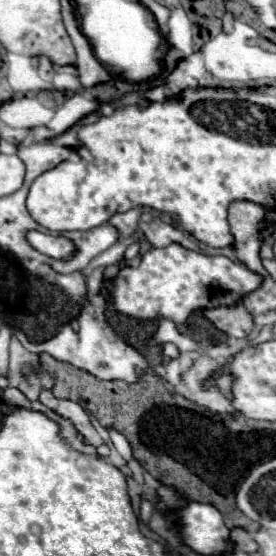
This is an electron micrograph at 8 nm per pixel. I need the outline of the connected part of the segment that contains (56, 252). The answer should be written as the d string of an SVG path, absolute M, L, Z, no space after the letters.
M28 232L28 240L36 250L52 258L68 258L74 252L74 244L70 244L70 240L62 236L54 238L54 236L46 236L40 232Z

